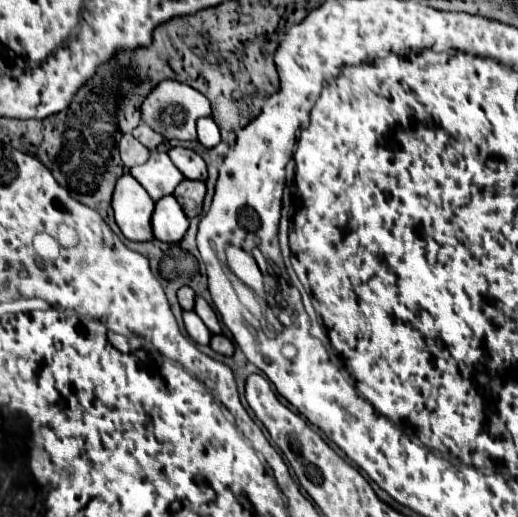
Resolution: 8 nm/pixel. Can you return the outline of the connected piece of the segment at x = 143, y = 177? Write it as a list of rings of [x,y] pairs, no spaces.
[[[154,150],[146,164],[130,168],[130,174],[146,188],[152,200],[160,200],[174,192],[174,188],[184,180],[182,172],[172,164],[166,152]]]

